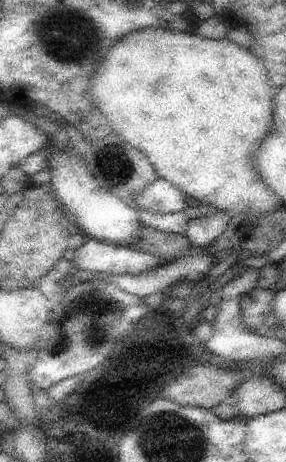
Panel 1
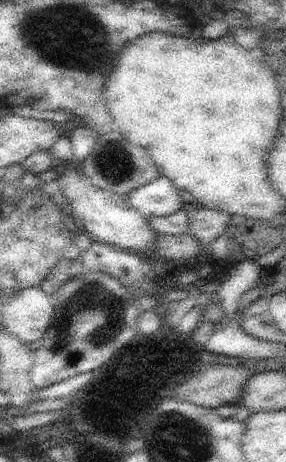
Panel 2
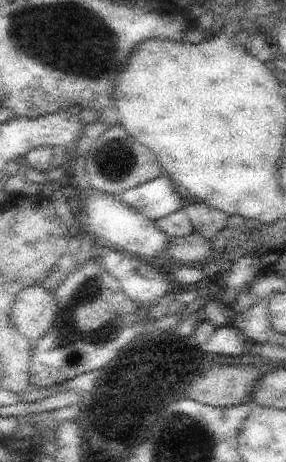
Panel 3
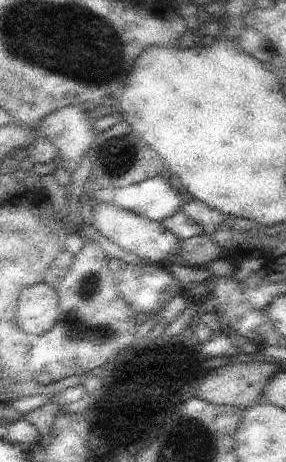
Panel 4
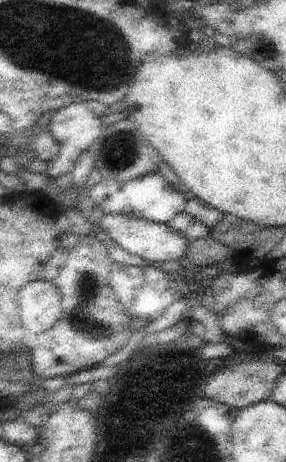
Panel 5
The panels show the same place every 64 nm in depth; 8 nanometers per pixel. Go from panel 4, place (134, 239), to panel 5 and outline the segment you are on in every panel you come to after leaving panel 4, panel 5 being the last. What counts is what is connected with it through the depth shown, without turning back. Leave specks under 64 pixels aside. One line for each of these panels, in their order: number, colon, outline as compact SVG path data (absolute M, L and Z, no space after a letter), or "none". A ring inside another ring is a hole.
5: M93 214L93 220L97 224L97 230L103 230L105 234L111 236L115 246L121 246L129 254L137 254L147 262L173 262L183 260L187 256L189 240L169 224L137 220L133 216L103 216L103 214Z

